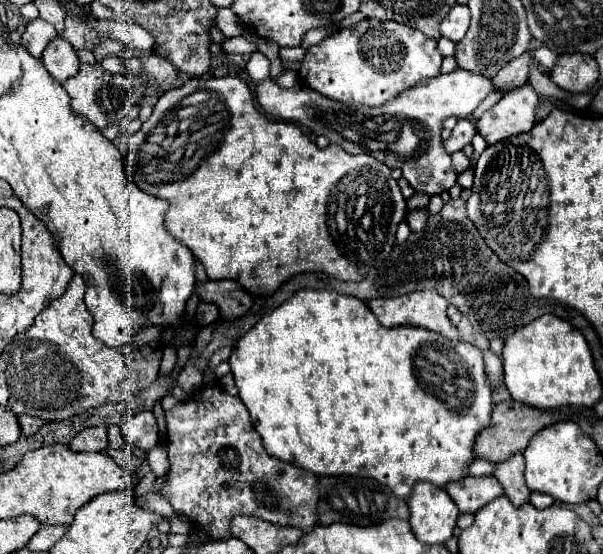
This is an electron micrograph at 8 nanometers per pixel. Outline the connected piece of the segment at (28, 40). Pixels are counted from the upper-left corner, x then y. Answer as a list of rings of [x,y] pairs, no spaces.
[[[35,19],[25,25],[25,31],[21,35],[21,47],[25,47],[35,59],[41,59],[43,49],[55,37],[57,37],[57,31],[51,23],[47,23],[43,19]]]

